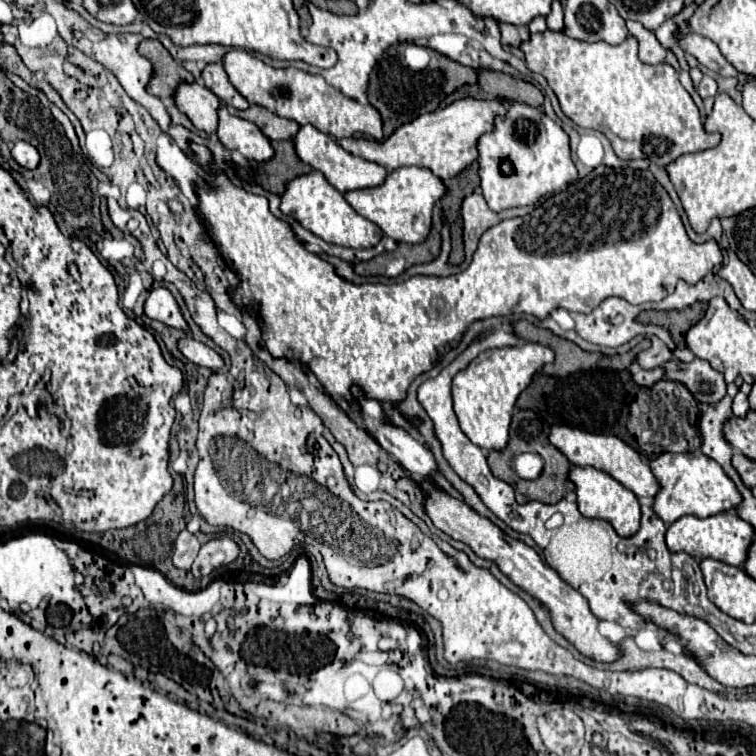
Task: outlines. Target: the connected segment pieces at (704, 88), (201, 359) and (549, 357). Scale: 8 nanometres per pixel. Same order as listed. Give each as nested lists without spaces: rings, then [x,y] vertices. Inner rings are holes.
[[[703,77],[703,81],[701,81],[701,85],[697,87],[697,91],[699,91],[699,95],[705,99],[705,97],[713,97],[713,95],[717,95],[717,85],[715,85],[715,81],[711,79],[711,77]]]
[[[183,337],[179,341],[179,351],[189,359],[193,361],[195,365],[203,365],[203,367],[209,367],[209,369],[221,369],[225,365],[223,357],[213,351],[211,347],[207,347],[205,343],[201,341],[195,341],[193,337]]]
[[[519,343],[515,347],[501,347],[501,349],[489,349],[483,351],[475,361],[471,361],[471,365],[461,371],[455,379],[453,379],[453,403],[455,403],[455,413],[459,419],[459,425],[463,429],[463,433],[477,445],[489,451],[501,451],[507,447],[509,443],[509,425],[511,425],[511,417],[513,417],[513,409],[515,409],[515,401],[521,395],[523,389],[527,389],[531,385],[533,375],[547,363],[555,361],[555,353],[551,347],[539,345],[539,343]]]

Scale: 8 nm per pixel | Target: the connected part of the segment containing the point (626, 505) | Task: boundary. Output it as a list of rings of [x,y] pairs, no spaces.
[[[573,467],[569,473],[569,479],[575,483],[575,493],[577,493],[577,503],[579,511],[585,517],[591,519],[603,519],[609,521],[619,537],[633,537],[639,531],[639,521],[641,521],[641,507],[633,491],[623,487],[619,481],[615,481],[611,475],[605,471],[597,471],[593,467]]]

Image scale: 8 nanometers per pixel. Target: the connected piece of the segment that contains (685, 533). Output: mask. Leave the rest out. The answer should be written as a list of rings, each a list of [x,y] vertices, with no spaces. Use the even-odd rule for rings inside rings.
[[[727,511],[727,513],[719,513],[719,515],[711,515],[707,519],[699,519],[693,515],[681,517],[677,519],[669,529],[667,529],[667,547],[669,551],[677,553],[677,551],[685,551],[695,559],[719,559],[727,565],[735,565],[741,567],[747,559],[747,551],[751,547],[751,543],[755,541],[755,527],[749,525],[747,521],[743,521],[737,513]]]

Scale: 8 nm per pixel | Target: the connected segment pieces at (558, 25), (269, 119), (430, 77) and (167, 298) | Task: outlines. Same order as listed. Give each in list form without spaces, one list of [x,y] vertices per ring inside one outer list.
[[[553,3],[553,11],[547,15],[547,27],[551,31],[563,31],[563,9],[561,3]]]
[[[251,105],[247,111],[233,111],[237,117],[255,123],[269,139],[293,139],[299,131],[299,123],[283,119],[261,105]]]
[[[397,49],[387,51],[387,57],[381,59],[377,71],[369,79],[369,101],[381,113],[385,137],[389,137],[399,125],[405,125],[417,119],[423,113],[431,113],[439,107],[439,99],[457,91],[463,85],[477,83],[477,71],[469,69],[437,51],[431,51],[431,63],[423,71],[411,71],[401,59]]]
[[[159,287],[159,289],[153,289],[145,301],[145,313],[147,317],[151,319],[157,319],[157,321],[163,321],[165,325],[169,327],[175,327],[175,329],[183,329],[185,333],[191,333],[173,293],[165,287]]]

